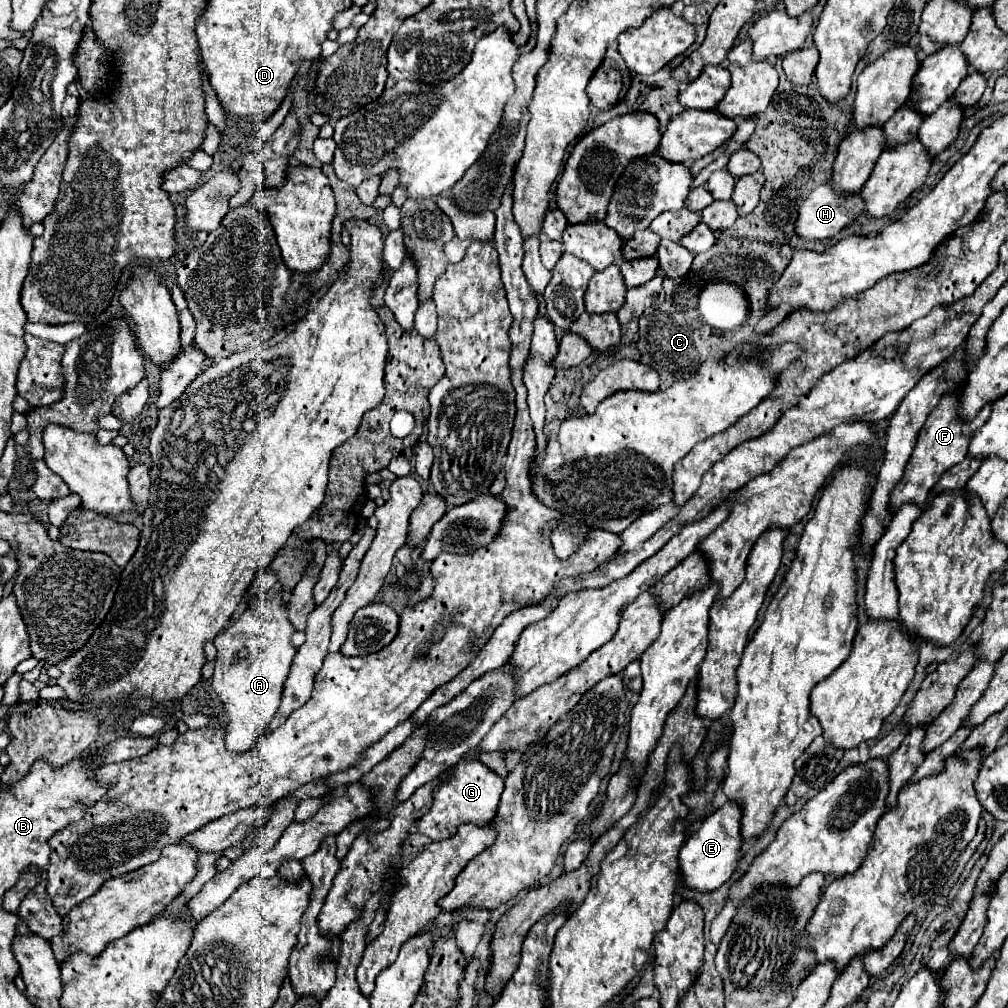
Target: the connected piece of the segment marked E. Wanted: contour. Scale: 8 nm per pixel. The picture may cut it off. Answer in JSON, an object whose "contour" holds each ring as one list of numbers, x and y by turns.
{"contour":[[726,802,706,820,702,820,700,826,688,836,678,856,678,878,686,888,712,892,718,890,732,876,738,862,738,852,742,848,740,816,740,806,736,802]]}

